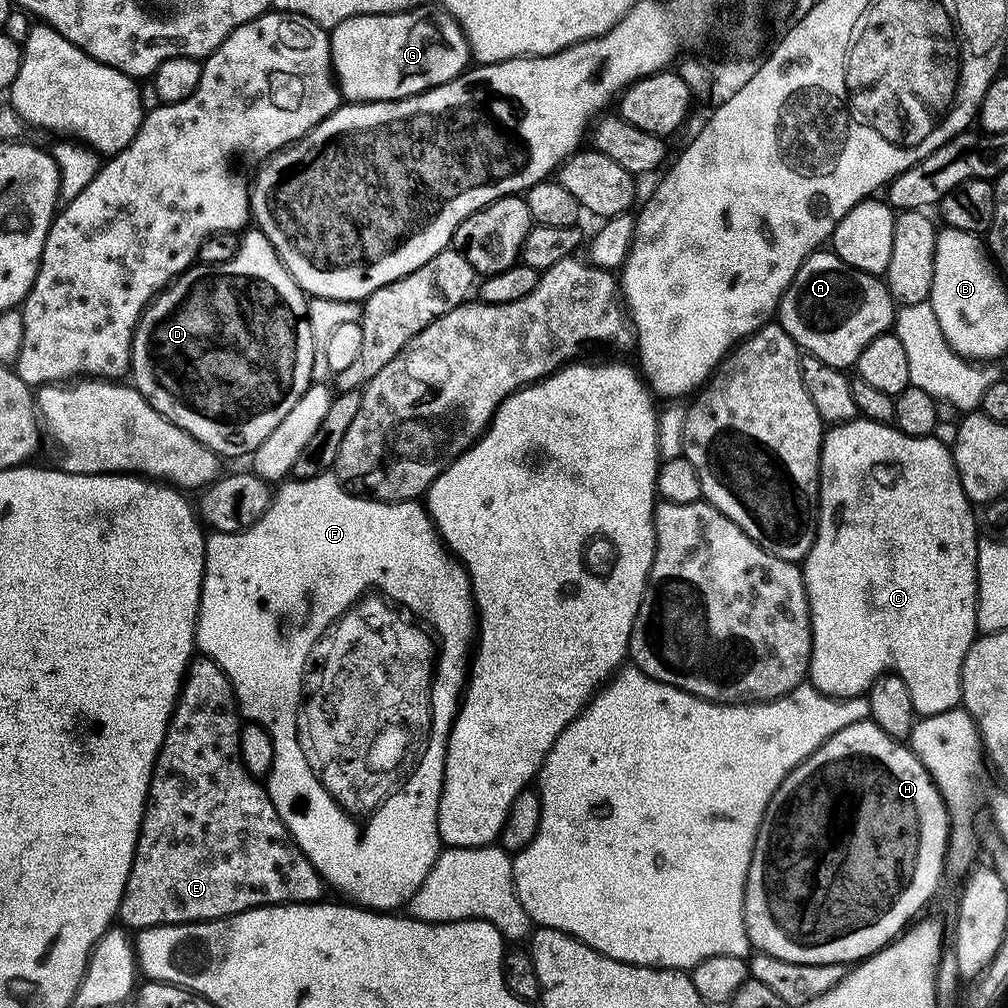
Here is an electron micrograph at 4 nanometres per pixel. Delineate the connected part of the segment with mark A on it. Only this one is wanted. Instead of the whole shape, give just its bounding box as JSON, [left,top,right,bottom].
[778,250,898,370]

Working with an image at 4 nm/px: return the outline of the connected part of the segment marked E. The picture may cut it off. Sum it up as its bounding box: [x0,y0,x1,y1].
[118,655,326,930]

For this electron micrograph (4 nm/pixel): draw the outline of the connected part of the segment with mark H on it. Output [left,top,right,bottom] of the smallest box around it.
[744,719,949,966]

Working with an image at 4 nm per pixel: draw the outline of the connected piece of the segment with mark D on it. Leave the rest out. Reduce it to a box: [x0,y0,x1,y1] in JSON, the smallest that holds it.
[130,226,318,458]

